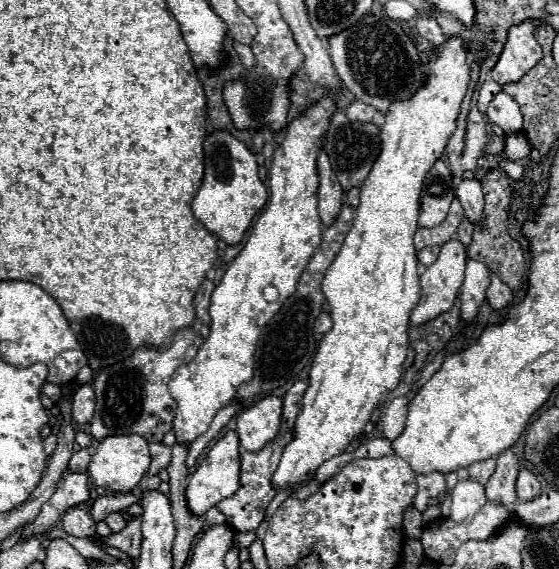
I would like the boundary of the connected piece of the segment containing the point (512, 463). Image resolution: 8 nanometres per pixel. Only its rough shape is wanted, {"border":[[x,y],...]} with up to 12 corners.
{"border":[[512,450],[496,458],[496,472],[486,484],[488,500],[518,502],[520,462]]}

